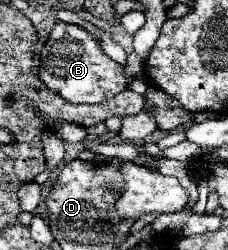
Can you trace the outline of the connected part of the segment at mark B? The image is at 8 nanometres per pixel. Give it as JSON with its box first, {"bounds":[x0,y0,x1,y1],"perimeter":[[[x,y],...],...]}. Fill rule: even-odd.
{"bounds":[38,22,126,104],"perimeter":[[[56,22],[38,60],[38,78],[72,104],[100,104],[126,90],[124,68],[106,56],[100,42],[78,24]]]}

